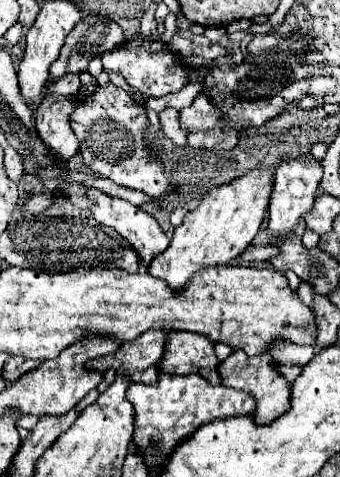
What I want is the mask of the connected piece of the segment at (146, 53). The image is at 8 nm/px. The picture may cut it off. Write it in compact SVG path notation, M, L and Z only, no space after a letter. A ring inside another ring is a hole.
M135 36L133 40L123 42L115 50L105 52L101 56L101 60L103 60L103 70L107 74L111 74L111 72L121 74L127 80L129 86L133 86L135 90L141 92L143 98L165 96L165 94L171 94L171 92L179 92L187 82L187 74L183 72L181 62L177 64L175 52L171 52L171 48L161 40L153 42L153 40L145 40L141 36Z

